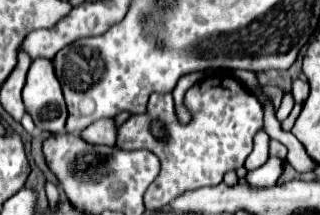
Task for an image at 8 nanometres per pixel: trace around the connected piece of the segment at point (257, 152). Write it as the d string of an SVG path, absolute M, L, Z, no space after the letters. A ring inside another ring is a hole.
M259 131L259 133L255 135L255 147L253 147L251 155L249 155L247 161L245 161L245 167L247 167L247 171L257 169L257 167L261 167L267 159L269 159L269 135L263 133L263 131Z

